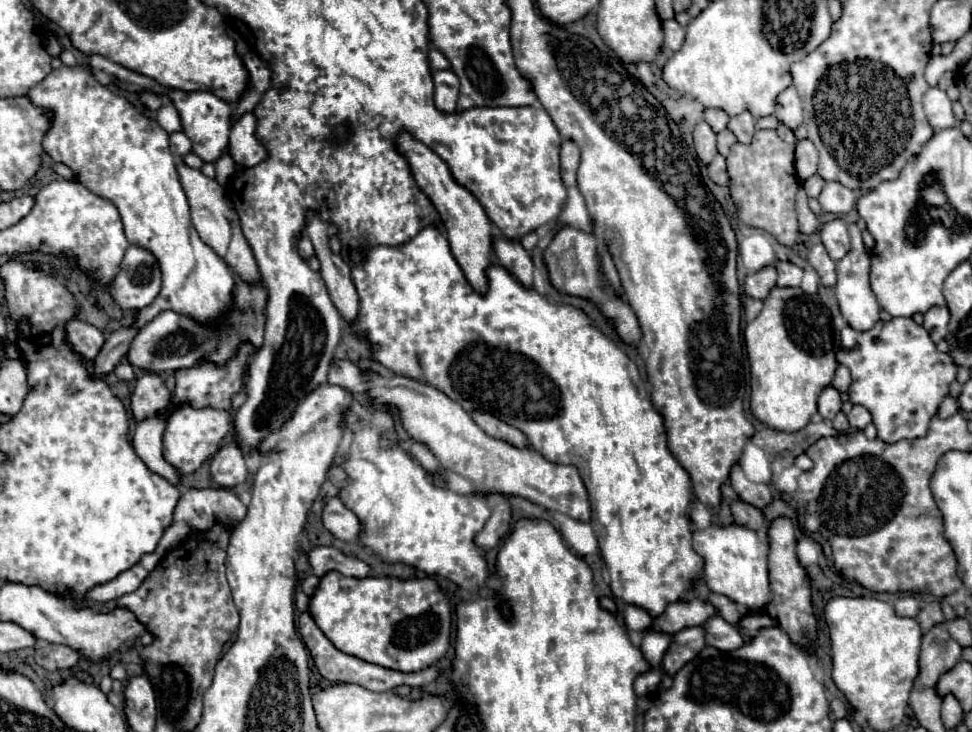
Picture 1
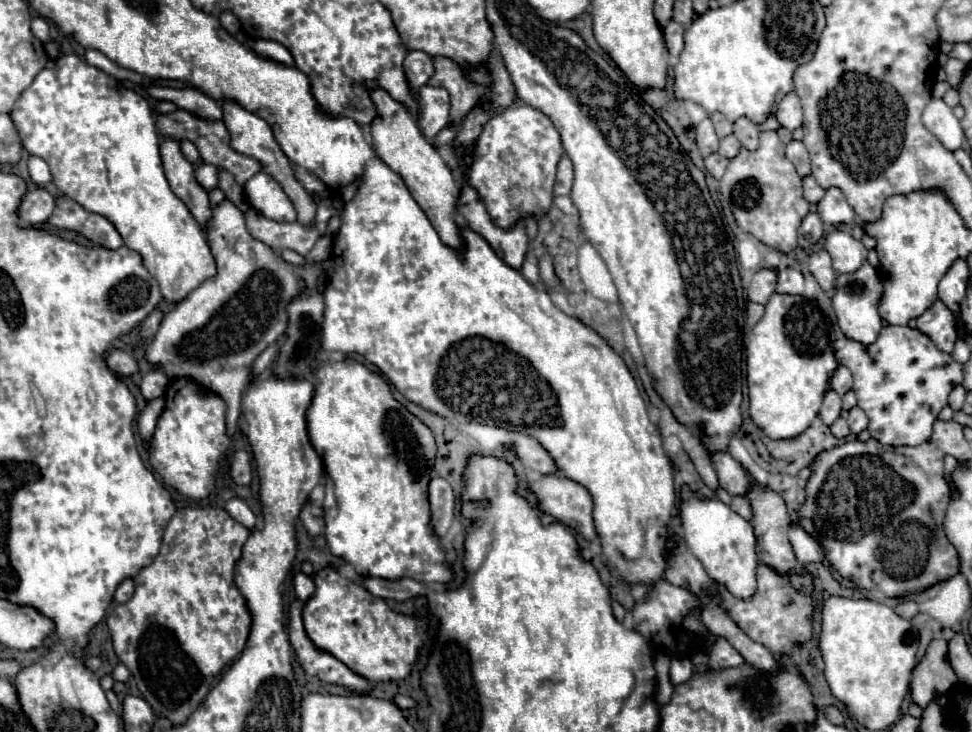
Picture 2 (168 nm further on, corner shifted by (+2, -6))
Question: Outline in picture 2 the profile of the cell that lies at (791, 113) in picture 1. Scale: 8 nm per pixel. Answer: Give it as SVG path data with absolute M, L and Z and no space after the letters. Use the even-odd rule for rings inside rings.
M789 92L781 102L779 102L779 108L775 112L779 124L787 130L795 130L801 126L803 122L803 110L801 110L801 102L799 102L799 96L795 92Z

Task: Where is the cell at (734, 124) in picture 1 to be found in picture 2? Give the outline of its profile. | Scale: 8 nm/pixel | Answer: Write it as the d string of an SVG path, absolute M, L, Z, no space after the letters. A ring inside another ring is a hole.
M739 118L733 124L733 134L741 142L741 146L747 150L755 150L759 146L759 126L747 118Z

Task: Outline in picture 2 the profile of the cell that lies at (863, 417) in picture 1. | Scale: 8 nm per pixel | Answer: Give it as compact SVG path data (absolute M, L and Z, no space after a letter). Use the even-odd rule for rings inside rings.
M855 406L855 408L849 410L849 418L847 418L847 422L849 422L851 434L859 434L861 430L867 428L867 416L865 416L865 412L863 412L859 406Z

